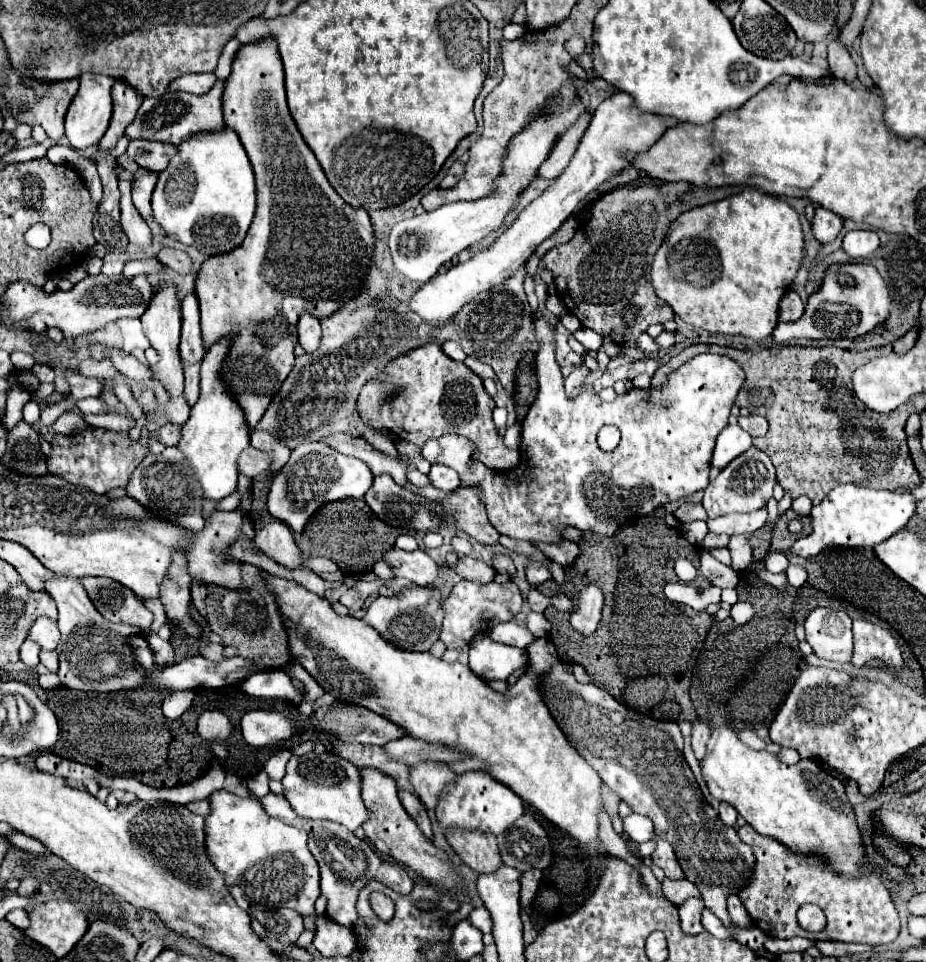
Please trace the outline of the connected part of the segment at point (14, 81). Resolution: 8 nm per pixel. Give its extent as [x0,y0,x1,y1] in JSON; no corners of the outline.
[3,70,79,140]

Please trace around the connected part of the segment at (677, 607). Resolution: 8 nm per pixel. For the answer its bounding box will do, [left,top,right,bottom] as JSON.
[537,508,713,722]

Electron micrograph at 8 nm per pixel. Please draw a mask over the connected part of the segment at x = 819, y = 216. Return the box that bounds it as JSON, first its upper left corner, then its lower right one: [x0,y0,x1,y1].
[811,208,843,244]

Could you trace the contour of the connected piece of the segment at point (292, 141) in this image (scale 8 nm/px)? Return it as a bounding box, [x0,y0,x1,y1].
[195,40,373,430]

